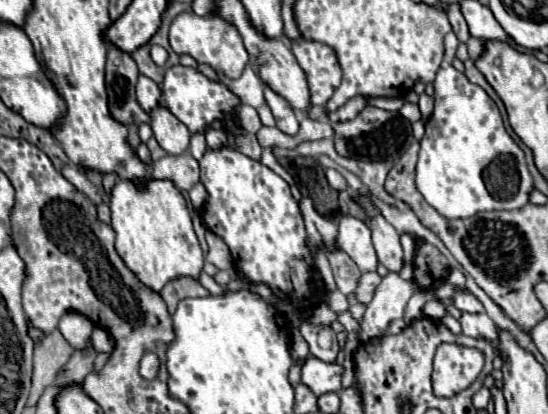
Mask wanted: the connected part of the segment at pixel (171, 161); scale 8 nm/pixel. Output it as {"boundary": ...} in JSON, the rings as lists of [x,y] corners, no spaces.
{"boundary":[[[183,152],[181,156],[167,154],[151,164],[151,176],[169,178],[177,184],[179,190],[189,190],[199,182],[199,164],[191,156],[191,152]]]}

